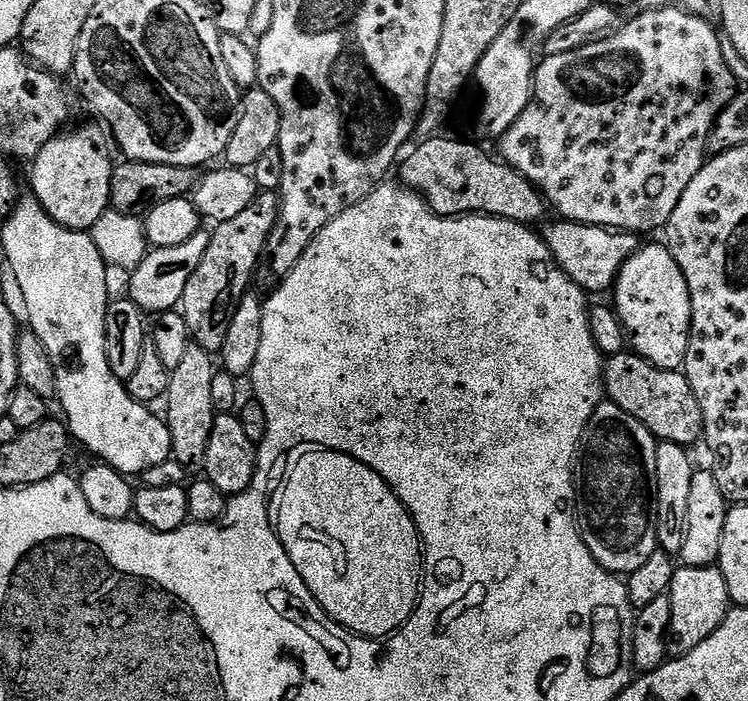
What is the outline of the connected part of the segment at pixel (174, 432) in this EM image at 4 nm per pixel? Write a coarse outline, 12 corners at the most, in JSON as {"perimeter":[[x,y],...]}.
{"perimeter":[[213,353],[171,369],[166,423],[183,468],[203,465],[217,418]]}

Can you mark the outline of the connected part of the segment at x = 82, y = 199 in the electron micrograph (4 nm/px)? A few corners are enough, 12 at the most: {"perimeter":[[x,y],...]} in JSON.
{"perimeter":[[96,128],[36,155],[31,195],[71,232],[112,203],[112,148]]}

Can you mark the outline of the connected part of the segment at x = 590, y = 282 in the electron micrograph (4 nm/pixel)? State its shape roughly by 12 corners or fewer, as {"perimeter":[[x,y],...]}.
{"perimeter":[[556,218],[542,228],[583,292],[609,291],[642,247],[630,232]]}

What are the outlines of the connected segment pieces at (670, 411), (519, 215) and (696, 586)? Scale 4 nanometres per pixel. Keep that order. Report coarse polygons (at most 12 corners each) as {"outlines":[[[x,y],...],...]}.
{"outlines":[[[605,359],[611,403],[657,441],[692,446],[702,410],[683,371]],[[464,140],[403,157],[403,187],[439,216],[545,219],[540,189]],[[677,567],[670,648],[685,656],[730,611],[719,567]]]}

